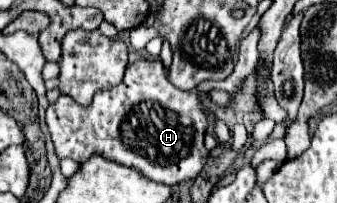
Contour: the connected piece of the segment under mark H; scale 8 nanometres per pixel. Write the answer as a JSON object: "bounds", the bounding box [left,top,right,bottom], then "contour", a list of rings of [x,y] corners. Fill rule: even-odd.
{"bounds":[46,26,262,186],"contour":[[[256,26],[240,42],[240,58],[236,62],[234,74],[222,82],[206,80],[190,92],[182,92],[170,84],[168,72],[160,58],[140,58],[126,68],[124,80],[118,86],[110,90],[98,90],[92,98],[92,104],[88,106],[82,106],[74,98],[62,94],[46,108],[46,124],[56,156],[72,158],[74,162],[82,164],[90,156],[100,154],[116,164],[138,170],[148,180],[156,180],[166,186],[176,186],[184,180],[196,178],[208,158],[208,150],[204,148],[206,108],[200,104],[196,92],[210,92],[212,88],[234,92],[246,76],[254,74],[260,36],[262,30]]]}

